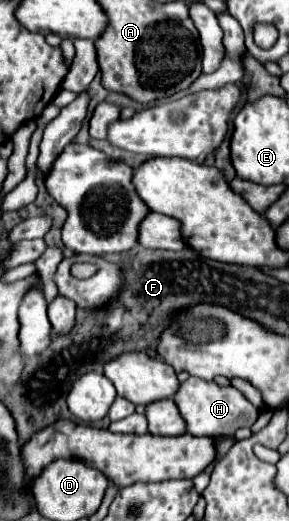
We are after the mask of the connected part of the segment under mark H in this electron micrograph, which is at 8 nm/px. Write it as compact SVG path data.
M189 377L185 383L181 383L175 395L175 403L181 411L181 417L187 421L187 431L197 437L233 437L237 429L251 427L259 417L259 409L247 401L241 391L231 385L219 387L215 381L205 381L199 377Z

